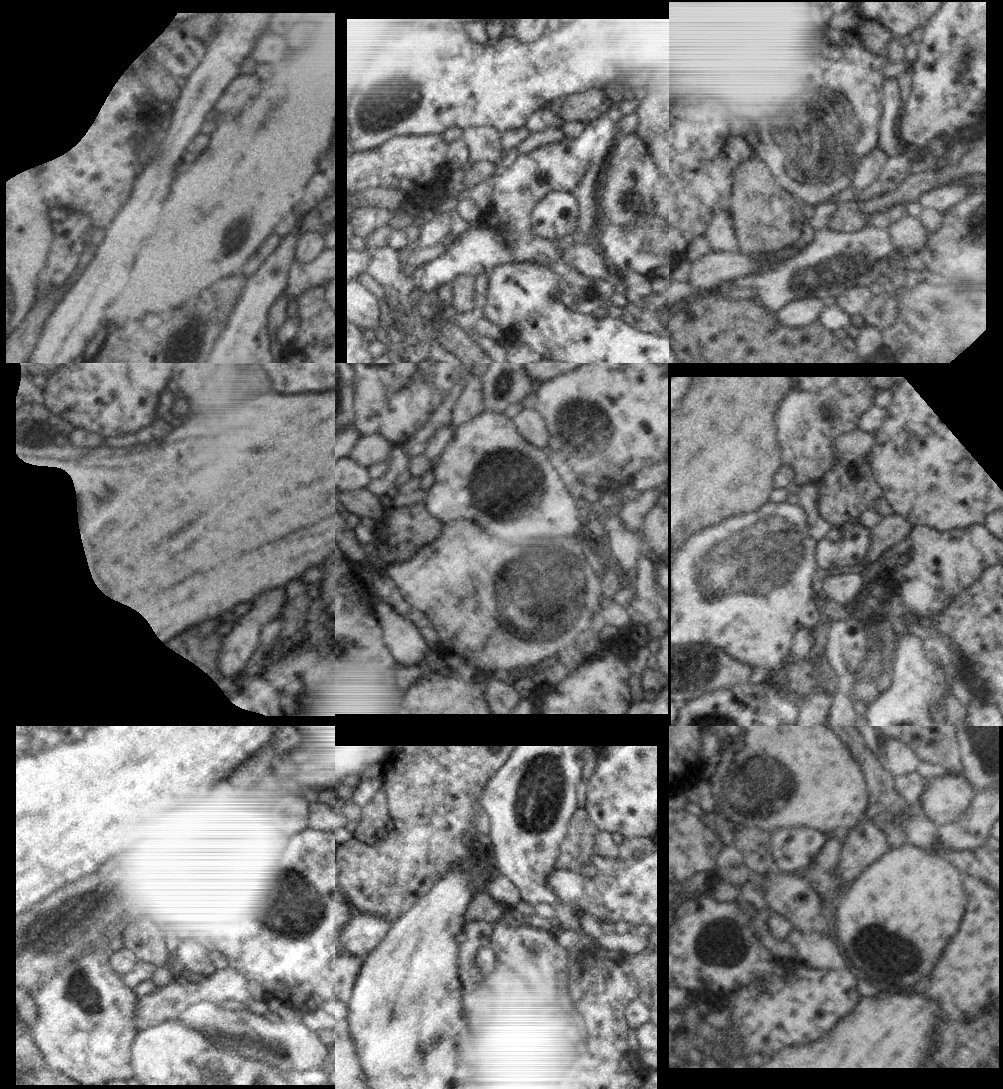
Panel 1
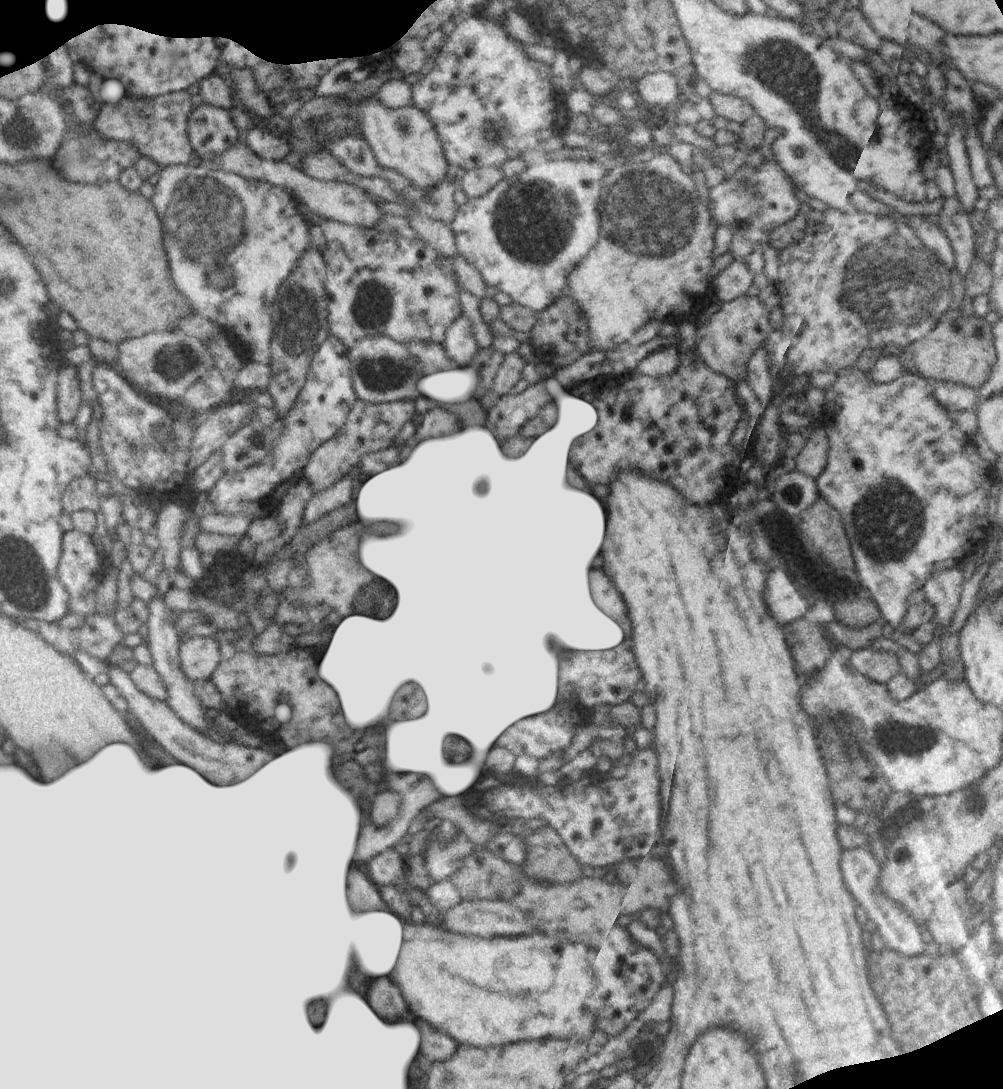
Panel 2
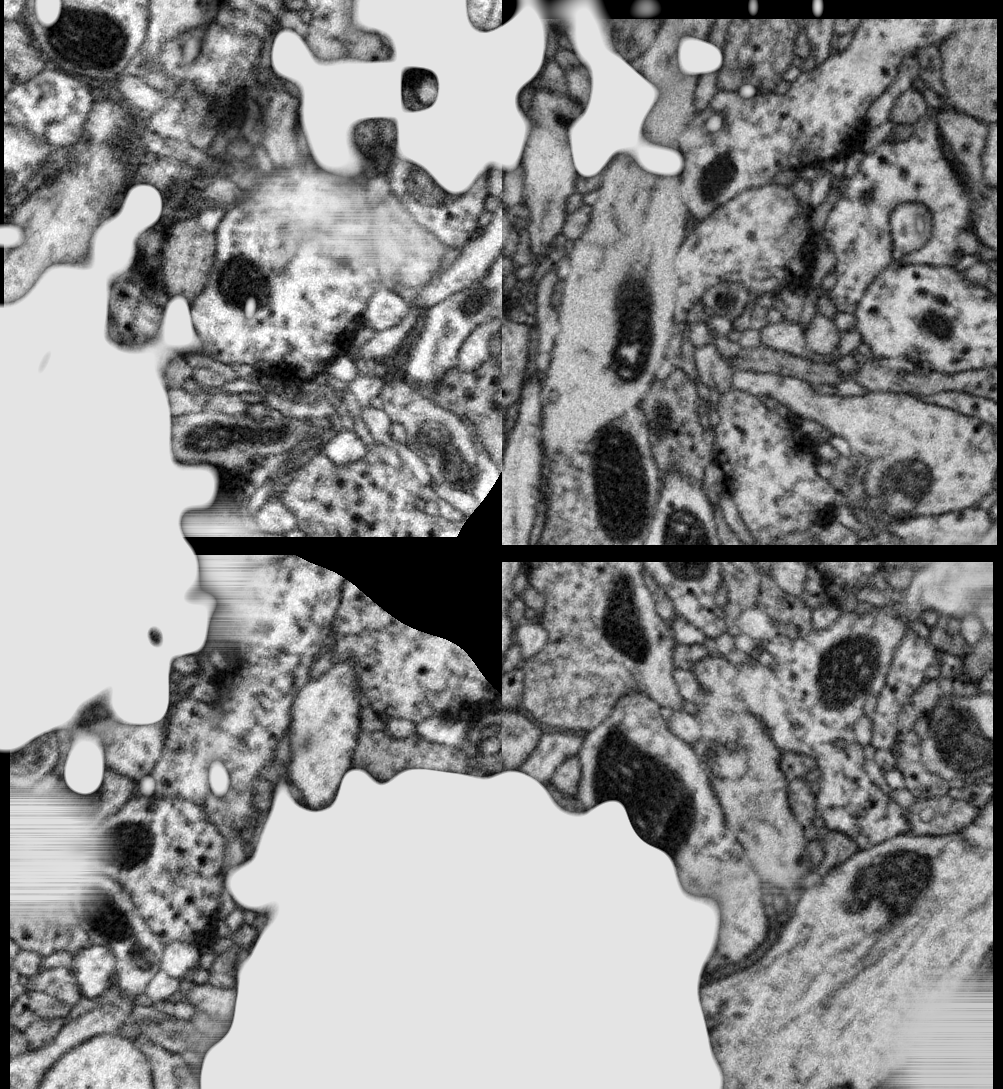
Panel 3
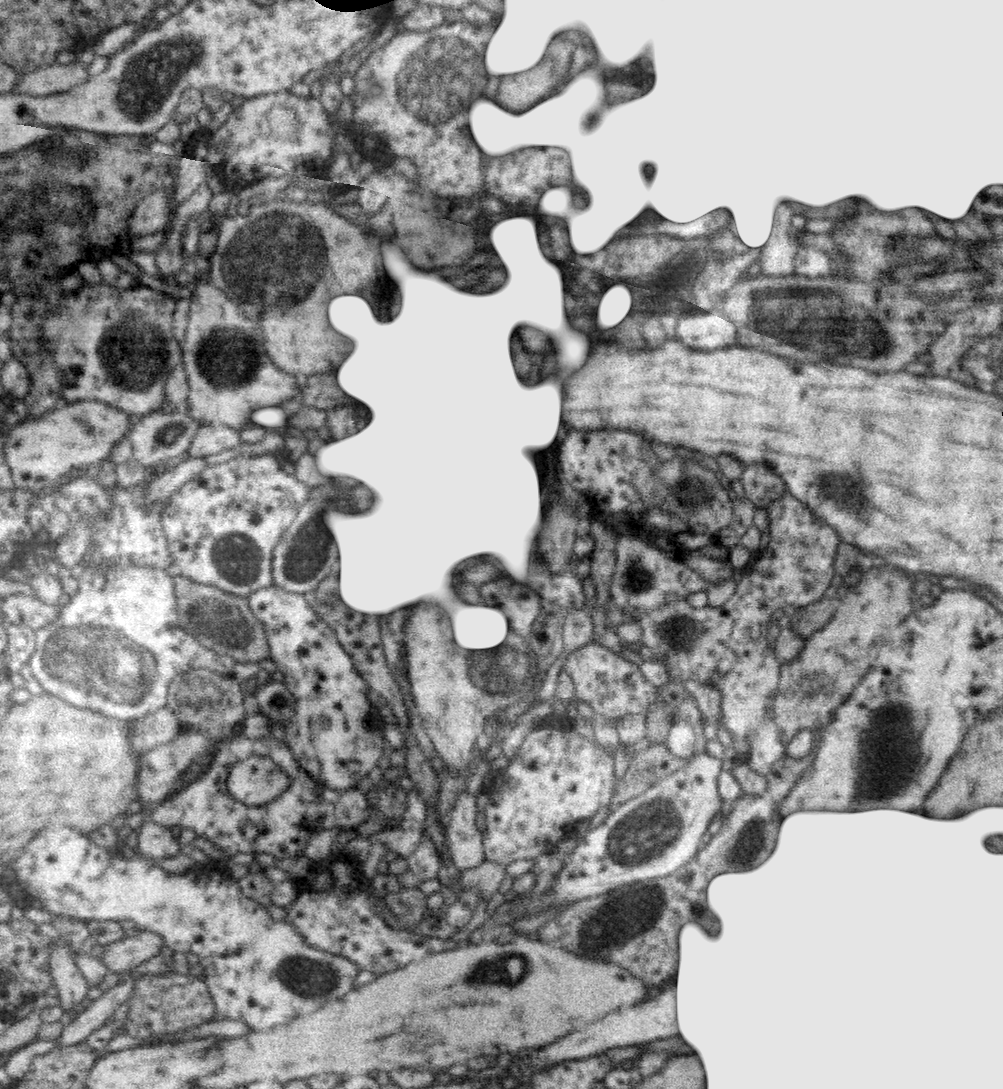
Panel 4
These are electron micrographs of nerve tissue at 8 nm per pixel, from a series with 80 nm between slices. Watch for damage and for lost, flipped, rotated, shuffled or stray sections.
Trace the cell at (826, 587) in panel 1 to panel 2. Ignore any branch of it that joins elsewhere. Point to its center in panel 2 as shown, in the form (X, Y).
(266, 146)

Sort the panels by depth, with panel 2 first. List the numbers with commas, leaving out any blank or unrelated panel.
2, 1, 4, 3

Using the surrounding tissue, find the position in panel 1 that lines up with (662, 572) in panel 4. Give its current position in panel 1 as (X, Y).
(706, 964)

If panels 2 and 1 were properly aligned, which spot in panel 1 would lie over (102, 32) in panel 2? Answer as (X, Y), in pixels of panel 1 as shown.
(920, 409)

